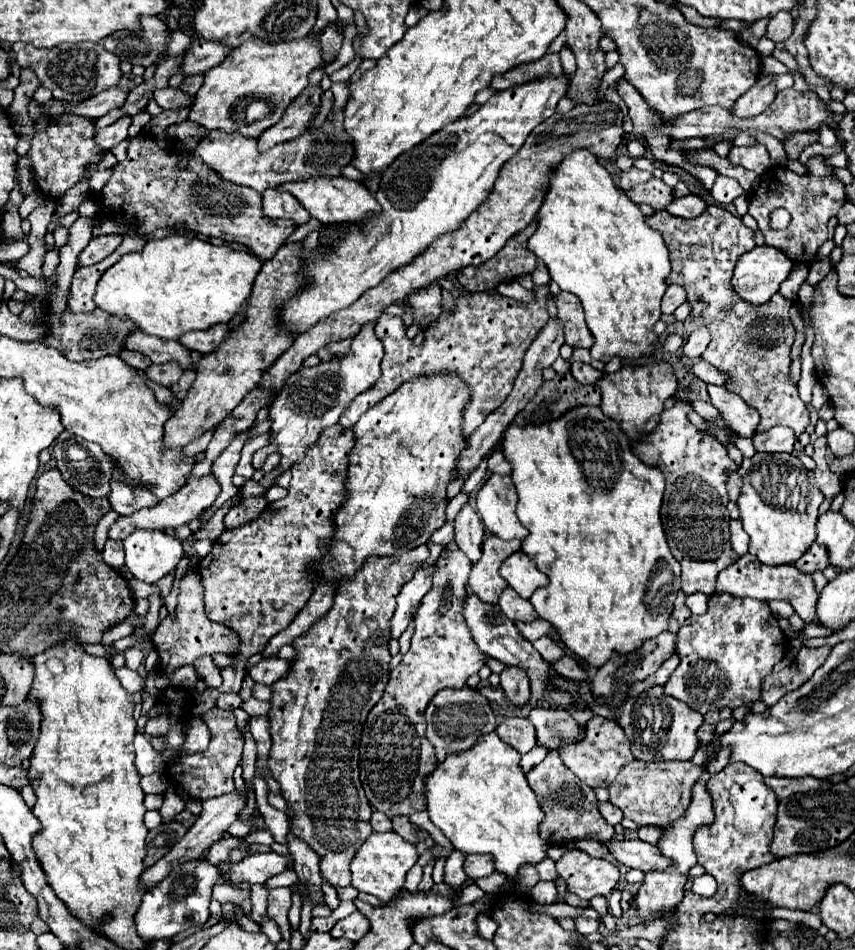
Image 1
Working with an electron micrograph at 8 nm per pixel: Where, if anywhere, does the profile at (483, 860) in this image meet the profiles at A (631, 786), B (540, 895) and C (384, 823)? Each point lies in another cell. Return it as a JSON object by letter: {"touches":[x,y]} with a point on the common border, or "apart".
{"A":"apart","B":"apart","C":"apart"}

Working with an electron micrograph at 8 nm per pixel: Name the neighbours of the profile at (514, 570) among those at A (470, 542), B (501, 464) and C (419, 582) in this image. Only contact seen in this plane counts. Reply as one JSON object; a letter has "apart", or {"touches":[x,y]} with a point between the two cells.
{"A":"apart","B":"apart","C":"apart"}

